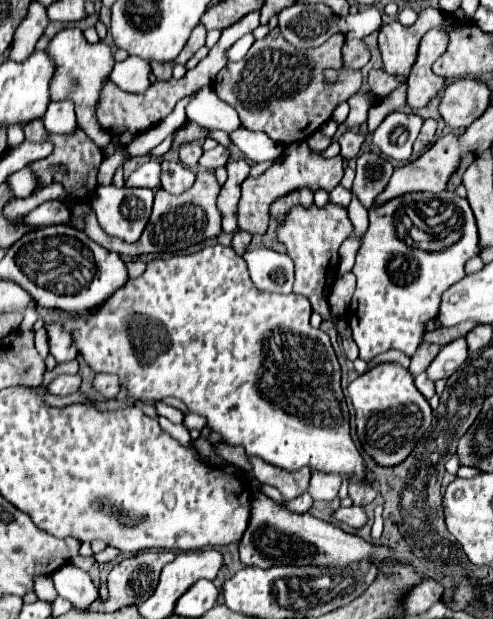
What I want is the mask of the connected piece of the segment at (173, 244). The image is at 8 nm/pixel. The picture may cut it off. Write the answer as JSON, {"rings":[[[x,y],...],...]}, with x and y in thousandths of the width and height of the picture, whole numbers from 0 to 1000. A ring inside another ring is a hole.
{"rings":[[[400,278],[396,281],[396,297],[371,310],[371,313],[343,313],[331,304],[323,304],[314,310],[314,330],[310,330],[310,346],[302,352],[298,368],[290,372],[290,381],[262,394],[249,391],[241,384],[225,384],[217,381],[205,368],[201,359],[189,352],[189,339],[181,339],[168,349],[172,359],[172,375],[185,388],[193,388],[201,397],[237,407],[245,414],[262,414],[262,417],[278,417],[286,410],[310,410],[310,407],[363,407],[375,404],[391,394],[416,391],[424,384],[440,384],[448,378],[448,342],[440,336],[440,317],[444,317],[448,300],[440,297],[436,284],[428,278]]]}

